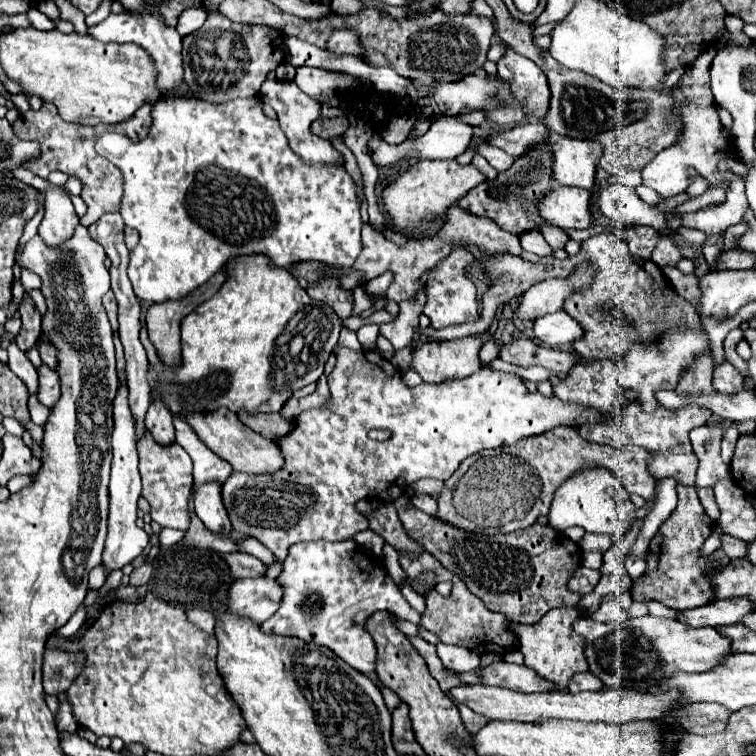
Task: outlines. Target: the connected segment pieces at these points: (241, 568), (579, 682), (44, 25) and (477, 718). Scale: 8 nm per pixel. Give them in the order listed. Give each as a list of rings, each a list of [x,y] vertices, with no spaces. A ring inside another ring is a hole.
[[[231,552],[231,554],[219,554],[219,558],[229,566],[233,578],[251,578],[251,576],[255,578],[255,576],[263,576],[267,570],[267,566],[261,560],[249,554]]]
[[[583,672],[583,674],[575,674],[575,678],[569,684],[571,692],[581,692],[581,690],[601,690],[603,684],[601,680],[597,680],[591,672]]]
[[[33,6],[27,10],[27,18],[29,18],[31,26],[37,28],[37,30],[53,30],[55,28],[55,22],[51,18],[47,18],[43,12],[39,12],[37,8],[33,8]]]
[[[457,704],[457,708],[459,708],[459,712],[461,712],[461,720],[463,720],[465,728],[467,728],[471,734],[475,734],[475,732],[477,732],[477,730],[479,730],[483,724],[487,724],[485,716],[481,716],[481,714],[477,714],[477,712],[469,710],[467,706]]]

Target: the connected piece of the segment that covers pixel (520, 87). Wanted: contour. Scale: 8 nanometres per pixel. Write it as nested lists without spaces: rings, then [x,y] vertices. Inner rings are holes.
[[[505,44],[505,54],[497,62],[497,70],[499,70],[501,78],[511,82],[513,94],[519,100],[527,100],[529,116],[543,118],[547,114],[549,96],[551,96],[547,78],[533,60],[513,52],[513,48],[509,48]],[[529,92],[531,92],[531,96],[527,98]]]

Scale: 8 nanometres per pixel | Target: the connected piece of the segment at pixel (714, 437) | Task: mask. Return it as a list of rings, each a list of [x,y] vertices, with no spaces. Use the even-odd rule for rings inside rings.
[[[699,426],[691,432],[691,444],[699,458],[699,470],[697,470],[697,482],[695,486],[713,486],[717,480],[731,478],[729,466],[723,464],[719,456],[719,444],[723,438],[723,426]]]

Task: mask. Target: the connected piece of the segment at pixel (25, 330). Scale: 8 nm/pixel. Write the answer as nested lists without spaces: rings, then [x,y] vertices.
[[[27,298],[19,306],[19,314],[21,315],[20,319],[23,322],[23,328],[17,334],[17,344],[25,352],[27,348],[31,348],[39,340],[39,334],[41,334],[41,314],[37,312],[35,304],[31,302],[31,298]]]

